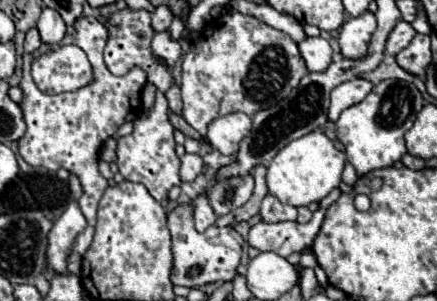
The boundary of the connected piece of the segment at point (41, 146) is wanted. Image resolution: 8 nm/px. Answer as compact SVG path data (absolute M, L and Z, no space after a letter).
M79 17L75 23L75 33L67 35L61 45L65 43L75 43L87 53L93 71L95 71L95 81L93 85L87 85L79 91L73 93L59 93L59 95L47 95L37 89L37 85L31 79L31 63L38 54L50 51L48 44L42 43L39 50L33 54L23 55L23 81L21 89L25 93L21 109L27 121L27 133L23 139L19 139L19 153L29 165L41 165L49 171L55 169L67 169L69 173L77 175L83 187L83 195L79 199L79 207L87 219L87 229L75 239L73 251L69 255L69 271L73 275L81 273L81 257L89 249L91 239L93 239L93 229L95 229L95 213L99 199L103 191L107 189L107 179L101 177L99 173L99 153L103 143L113 137L113 133L127 121L135 119L141 113L141 89L147 83L145 71L139 67L131 69L129 75L117 77L113 75L105 63L103 63L103 49L107 43L107 29L95 19L95 17Z

